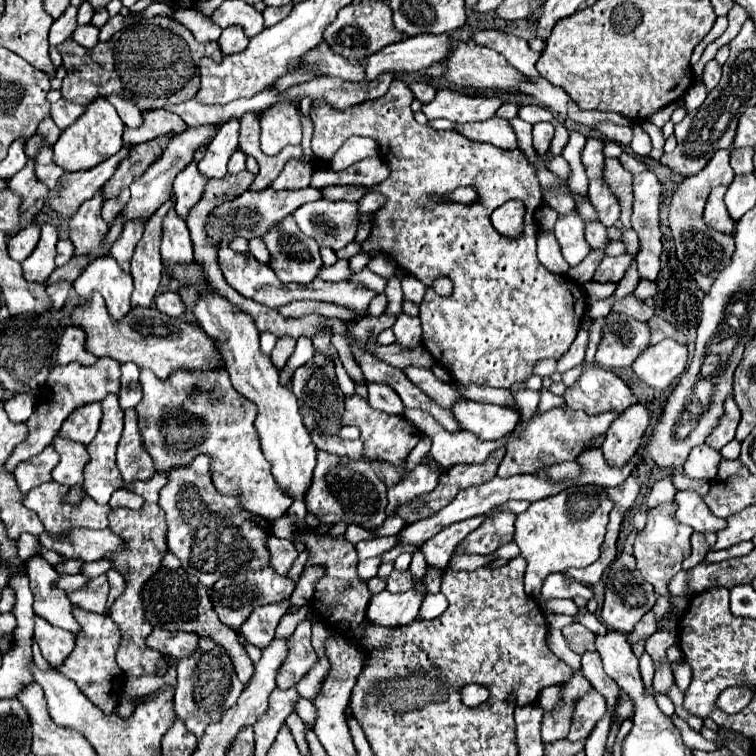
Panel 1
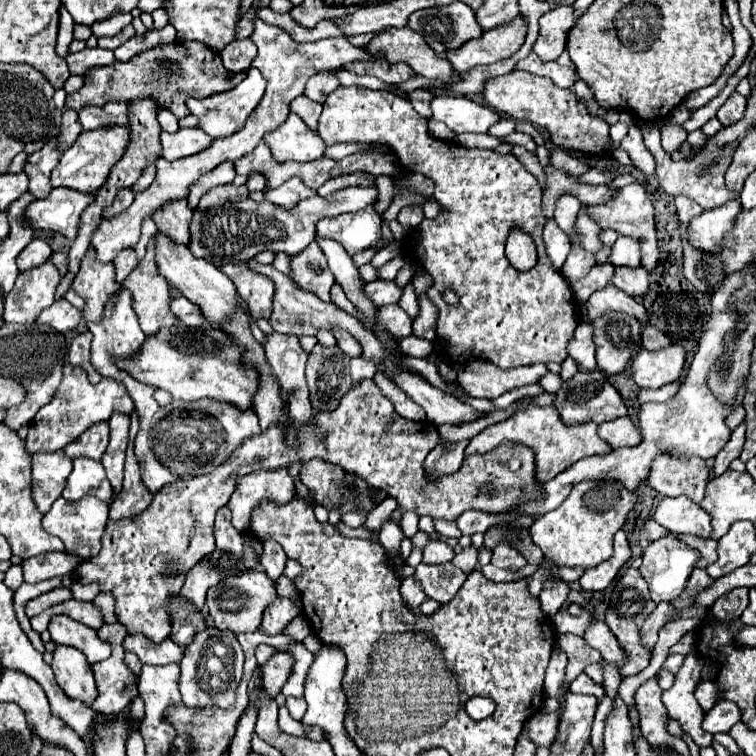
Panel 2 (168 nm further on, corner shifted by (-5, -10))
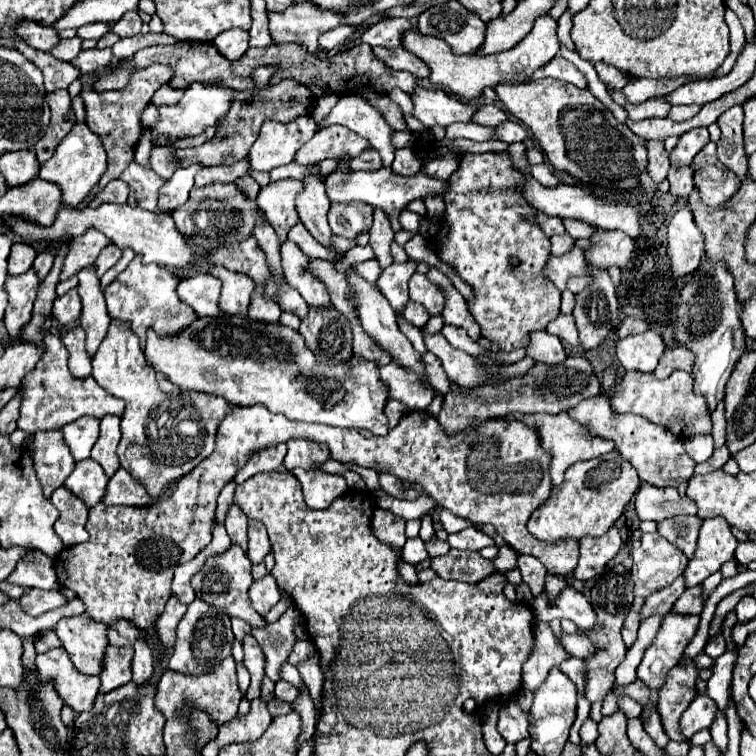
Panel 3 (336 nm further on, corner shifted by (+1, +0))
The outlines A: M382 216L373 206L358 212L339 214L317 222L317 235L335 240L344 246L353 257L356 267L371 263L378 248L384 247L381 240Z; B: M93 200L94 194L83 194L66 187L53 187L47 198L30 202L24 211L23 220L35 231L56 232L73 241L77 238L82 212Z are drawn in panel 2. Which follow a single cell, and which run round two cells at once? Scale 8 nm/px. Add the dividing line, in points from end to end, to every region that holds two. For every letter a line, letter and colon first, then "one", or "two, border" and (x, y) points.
A: two, border (380, 239), (374, 247), (363, 249), (353, 257)
B: one

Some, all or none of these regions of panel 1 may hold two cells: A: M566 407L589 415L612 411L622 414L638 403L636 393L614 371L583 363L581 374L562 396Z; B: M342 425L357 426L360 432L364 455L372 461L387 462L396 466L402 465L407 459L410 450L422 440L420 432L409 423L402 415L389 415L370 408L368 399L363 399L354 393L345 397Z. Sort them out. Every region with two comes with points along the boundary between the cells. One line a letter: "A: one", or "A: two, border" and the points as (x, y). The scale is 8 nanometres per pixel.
A: one
B: one

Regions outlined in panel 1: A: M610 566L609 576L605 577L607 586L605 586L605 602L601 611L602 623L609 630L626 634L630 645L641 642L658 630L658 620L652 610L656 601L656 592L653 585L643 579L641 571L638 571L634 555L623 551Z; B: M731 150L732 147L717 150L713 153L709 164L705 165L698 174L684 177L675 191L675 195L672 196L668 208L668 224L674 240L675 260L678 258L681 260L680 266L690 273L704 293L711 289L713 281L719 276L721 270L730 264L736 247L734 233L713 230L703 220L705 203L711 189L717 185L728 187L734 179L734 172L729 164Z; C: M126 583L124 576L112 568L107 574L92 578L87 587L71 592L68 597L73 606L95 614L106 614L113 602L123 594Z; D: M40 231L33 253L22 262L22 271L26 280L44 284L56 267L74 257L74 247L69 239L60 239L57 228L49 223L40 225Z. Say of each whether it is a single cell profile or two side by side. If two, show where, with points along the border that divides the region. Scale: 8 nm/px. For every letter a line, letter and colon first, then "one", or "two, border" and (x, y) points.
A: two, border (651, 610), (649, 609), (636, 622), (628, 635)
B: one
C: two, border (106, 574), (109, 585), (104, 608), (106, 612)
D: two, border (60, 239), (55, 244), (56, 266)

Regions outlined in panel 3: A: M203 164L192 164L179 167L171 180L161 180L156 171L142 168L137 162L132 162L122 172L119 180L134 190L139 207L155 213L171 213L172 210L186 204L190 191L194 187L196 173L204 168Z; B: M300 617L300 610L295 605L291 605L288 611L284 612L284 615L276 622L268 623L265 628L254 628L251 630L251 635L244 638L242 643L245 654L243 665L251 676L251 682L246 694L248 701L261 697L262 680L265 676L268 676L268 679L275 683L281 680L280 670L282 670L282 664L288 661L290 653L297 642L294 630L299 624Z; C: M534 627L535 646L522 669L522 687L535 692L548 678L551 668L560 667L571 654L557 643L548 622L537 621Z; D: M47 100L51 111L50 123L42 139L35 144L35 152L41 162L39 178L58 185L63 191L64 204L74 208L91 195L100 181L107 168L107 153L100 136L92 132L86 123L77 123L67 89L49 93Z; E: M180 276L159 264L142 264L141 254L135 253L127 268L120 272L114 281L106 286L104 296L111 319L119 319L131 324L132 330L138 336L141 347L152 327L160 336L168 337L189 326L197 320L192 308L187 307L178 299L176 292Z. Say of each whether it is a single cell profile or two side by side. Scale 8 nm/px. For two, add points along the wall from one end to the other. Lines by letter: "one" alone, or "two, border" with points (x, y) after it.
A: two, border (165, 181), (158, 193), (158, 207), (162, 211)
B: two, border (250, 635), (263, 651), (265, 675)
C: one
D: two, border (76, 122), (55, 146), (50, 157), (41, 163)
E: one

